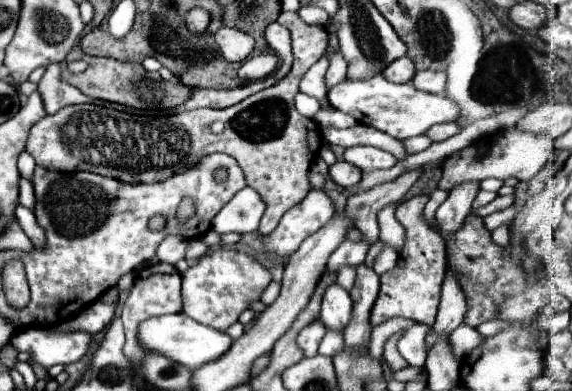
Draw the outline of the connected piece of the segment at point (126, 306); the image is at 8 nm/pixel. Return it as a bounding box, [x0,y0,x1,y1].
[123,263,181,345]

